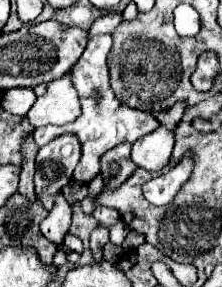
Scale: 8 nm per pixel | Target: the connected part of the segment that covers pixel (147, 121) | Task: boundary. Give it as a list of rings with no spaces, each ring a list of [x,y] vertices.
[[[109,34],[93,36],[89,40],[87,50],[83,52],[81,60],[71,68],[71,80],[73,80],[73,86],[75,86],[79,100],[81,100],[81,116],[77,120],[73,120],[71,124],[43,126],[33,132],[37,146],[45,146],[47,140],[53,140],[53,138],[67,134],[67,132],[79,136],[83,156],[74,170],[73,180],[83,182],[83,184],[89,184],[99,174],[97,166],[99,166],[99,158],[103,156],[103,152],[111,150],[113,146],[117,146],[121,142],[135,142],[159,126],[159,122],[153,118],[153,114],[133,110],[133,108],[121,104],[113,96],[113,90],[109,86],[109,70],[107,70],[107,54],[111,50],[111,44],[113,44],[113,40]]]

